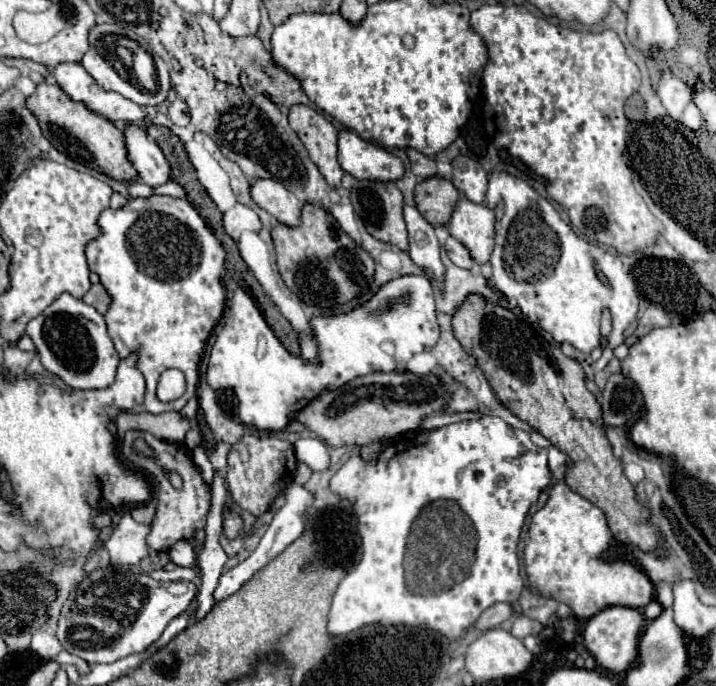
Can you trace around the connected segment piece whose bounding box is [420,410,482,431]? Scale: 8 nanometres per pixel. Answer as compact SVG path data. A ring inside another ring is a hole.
M478 410L459 412L452 415L442 414L438 416L429 416L423 420L420 429L430 431L431 429L436 429L445 425L458 423L459 421L477 419L481 417L481 415L482 413Z

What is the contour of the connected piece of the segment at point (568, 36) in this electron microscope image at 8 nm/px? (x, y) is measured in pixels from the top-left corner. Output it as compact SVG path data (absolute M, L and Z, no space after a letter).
M483 3L479 9L475 9L471 13L471 27L485 39L487 49L489 49L489 63L485 67L483 73L483 91L485 91L485 101L491 107L493 115L495 115L495 133L493 133L493 143L501 149L507 149L513 157L521 159L529 169L533 169L537 175L545 177L549 181L547 185L547 193L567 209L573 227L577 227L585 239L593 241L593 243L605 243L613 249L617 249L619 253L633 253L637 249L643 249L647 245L651 245L657 237L657 233L661 233L661 223L659 219L653 217L653 213L647 209L643 197L635 191L633 181L631 181L631 169L623 157L625 147L627 147L627 117L623 113L625 101L639 89L641 85L641 71L639 67L629 59L625 45L621 43L619 35L613 29L603 29L599 33L591 33L591 31L575 31L575 29L567 29L567 27L559 27L549 23L543 17L535 17L531 11L527 11L525 7L519 5L501 5L501 3Z

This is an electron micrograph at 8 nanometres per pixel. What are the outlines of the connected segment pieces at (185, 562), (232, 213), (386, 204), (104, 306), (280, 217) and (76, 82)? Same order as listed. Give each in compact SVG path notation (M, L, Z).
M179 541L169 551L171 561L179 567L193 567L195 565L195 549L187 541Z
M237 203L235 207L231 207L229 211L223 213L223 227L237 241L241 231L245 231L245 229L259 233L261 221L259 221L259 217L257 217L257 213L253 209L249 209L243 203Z
M353 181L351 187L351 205L355 213L365 223L367 231L381 241L395 243L407 251L407 227L403 221L403 195L393 181Z
M101 283L91 285L91 289L89 289L87 295L83 297L83 301L85 301L87 305L93 305L101 315L105 315L107 309L109 309L109 305L111 305L111 297L109 297L107 289L105 289Z
M261 177L259 181L255 181L251 185L251 199L261 209L271 213L279 223L285 223L285 225L291 225L291 227L299 225L301 205L289 189L279 185L279 181Z
M59 63L53 73L59 87L75 101L83 101L91 111L117 123L137 123L145 129L145 111L119 97L119 93L107 93L79 63Z

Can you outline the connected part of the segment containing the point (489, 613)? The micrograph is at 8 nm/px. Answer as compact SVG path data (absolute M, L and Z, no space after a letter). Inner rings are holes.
M495 603L495 605L491 605L491 607L479 617L479 621L475 623L475 627L481 629L481 631L485 631L485 629L491 629L491 627L501 625L501 623L507 621L511 615L513 615L513 605L511 605L511 603Z

